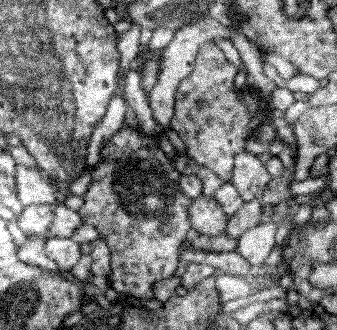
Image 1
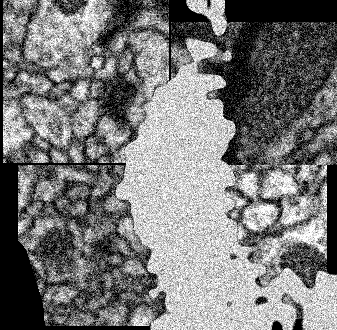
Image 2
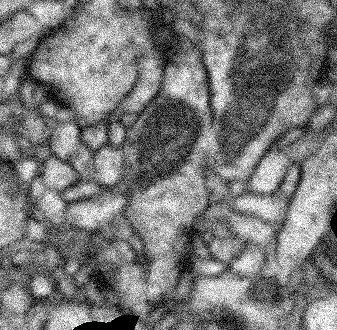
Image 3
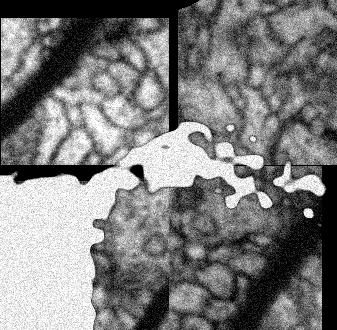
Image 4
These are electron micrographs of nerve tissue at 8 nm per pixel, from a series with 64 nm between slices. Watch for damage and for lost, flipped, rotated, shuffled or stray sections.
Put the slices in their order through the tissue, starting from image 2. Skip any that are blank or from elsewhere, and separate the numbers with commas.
2, 1, 3, 4

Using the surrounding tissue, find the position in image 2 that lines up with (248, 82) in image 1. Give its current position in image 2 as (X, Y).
(121, 72)

